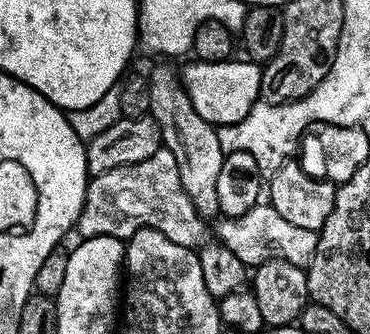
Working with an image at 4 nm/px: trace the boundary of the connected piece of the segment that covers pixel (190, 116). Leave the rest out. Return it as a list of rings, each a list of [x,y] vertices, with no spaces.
[[[159,66],[149,74],[151,83],[151,113],[155,123],[161,128],[163,146],[173,152],[173,160],[177,160],[177,172],[181,172],[181,188],[193,200],[193,208],[205,220],[218,219],[219,201],[217,200],[217,176],[223,163],[223,149],[219,139],[219,131],[210,122],[201,120],[193,108],[183,86],[183,79],[178,69],[171,66]]]

